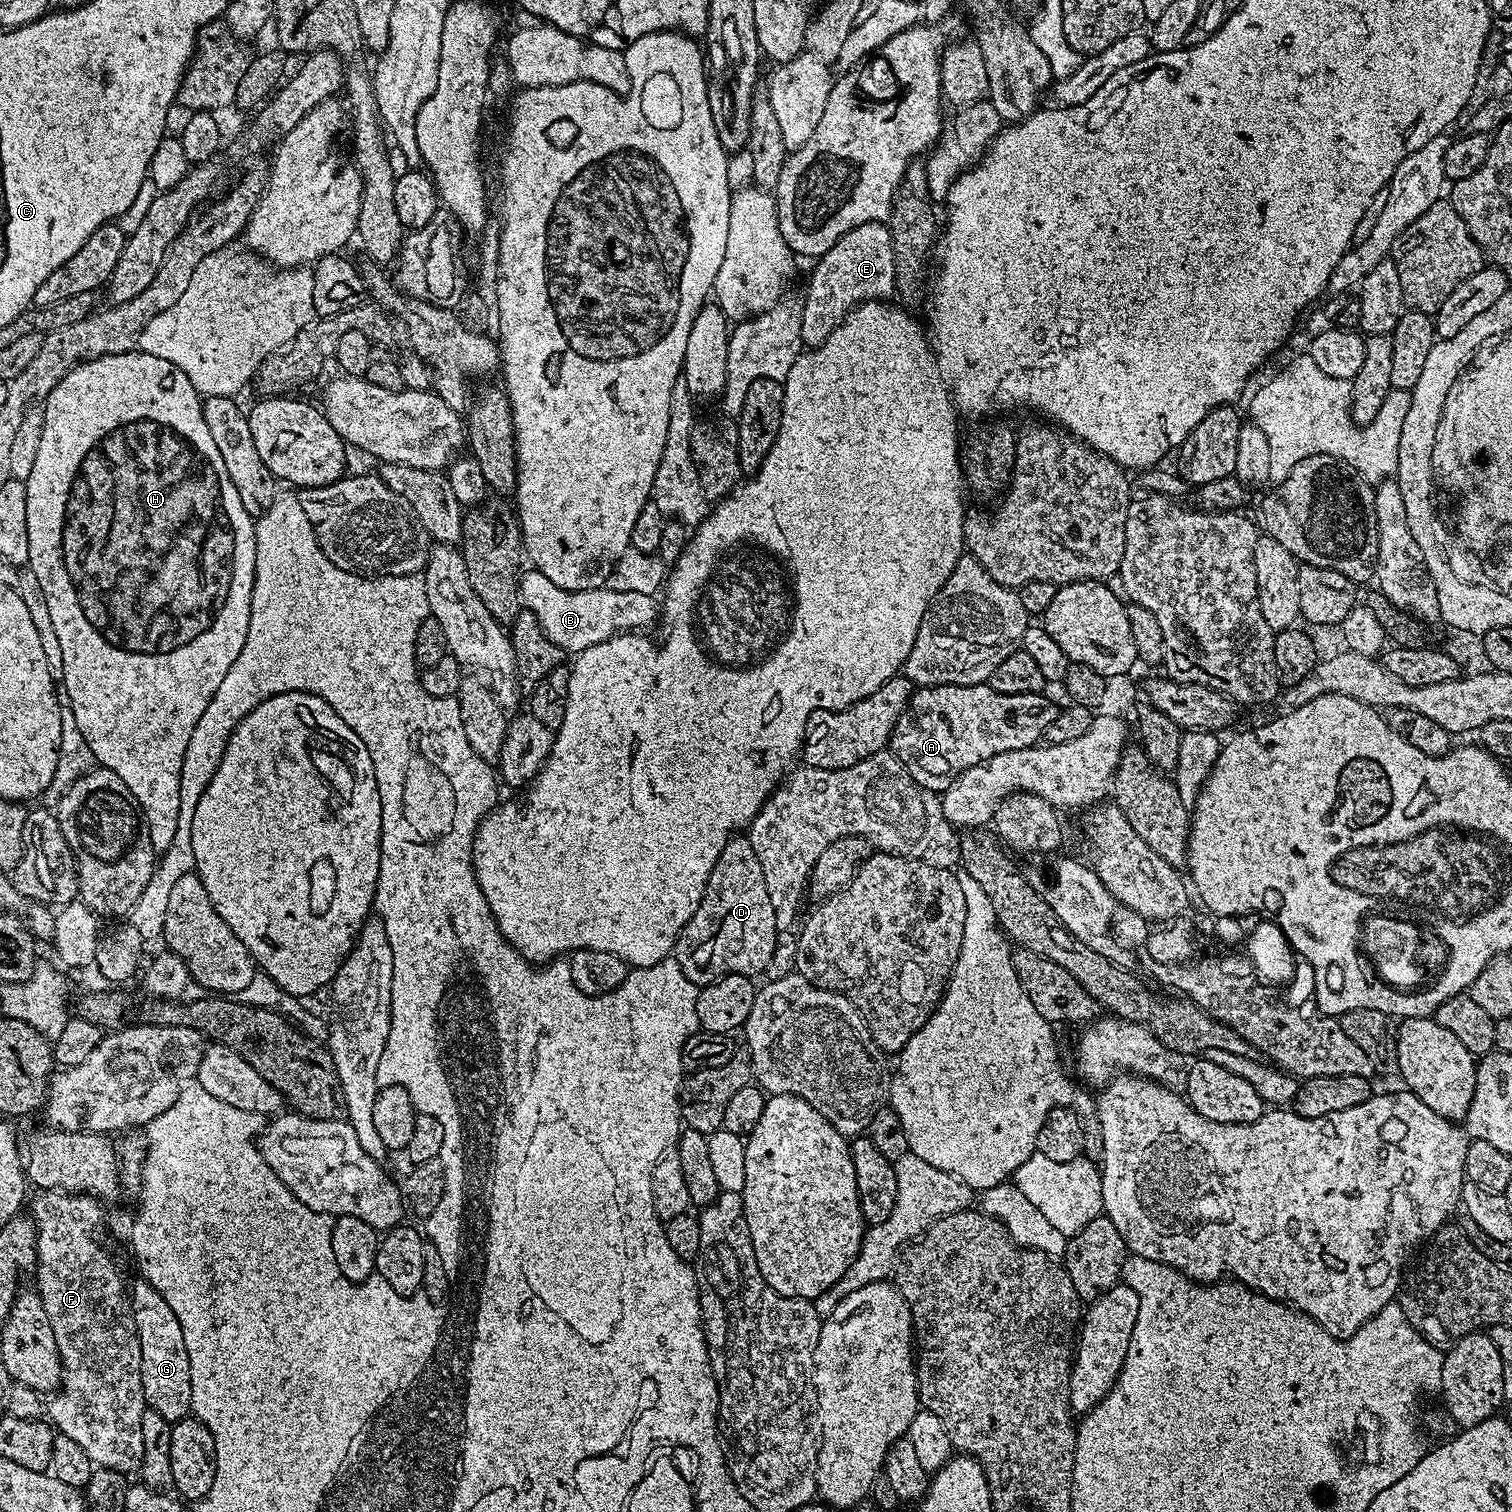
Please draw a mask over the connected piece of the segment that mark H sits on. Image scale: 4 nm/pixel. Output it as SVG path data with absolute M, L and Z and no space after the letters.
M139 350L85 360L84 363L76 365L62 377L58 386L54 386L48 399L43 401L42 407L44 410L42 442L38 442L38 458L34 461L34 470L30 471L30 476L26 481L26 534L30 542L27 567L32 568L34 574L38 574L38 582L42 585L42 594L46 594L46 607L50 610L50 622L54 622L54 631L56 631L58 642L62 645L62 674L64 675L62 692L63 695L64 692L68 695L65 696L66 703L72 707L74 722L78 722L78 730L88 748L88 756L91 759L96 759L95 763L99 767L108 768L114 774L118 774L118 778L122 778L122 782L126 782L126 790L130 790L130 794L135 798L144 826L150 834L153 851L163 854L172 845L174 830L178 830L182 758L186 758L186 746L190 742L190 734L194 734L194 726L198 726L198 718L202 718L206 706L210 706L210 698L214 698L214 690L218 690L222 678L226 678L226 670L230 670L230 666L234 666L238 654L242 654L242 646L246 643L246 630L250 630L250 602L252 601L254 574L256 573L254 517L248 513L246 506L242 506L242 498L238 498L238 490L234 490L234 482L230 482L230 474L226 474L226 466L222 463L222 454L218 454L218 445L214 443L210 429L206 427L200 393L194 390L190 378L186 378L186 374L182 374L182 370L178 370L178 366L174 366L174 362L166 362L166 358L154 358L154 354Z

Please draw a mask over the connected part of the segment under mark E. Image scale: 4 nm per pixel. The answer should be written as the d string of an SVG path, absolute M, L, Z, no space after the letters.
M877 222L874 224L863 224L857 228L851 228L826 254L815 261L816 269L812 272L812 277L808 280L808 293L802 299L800 310L800 343L805 349L816 348L845 320L856 307L866 300L883 301L891 297L896 291L896 267L894 266L894 246L892 245L892 235L887 223Z

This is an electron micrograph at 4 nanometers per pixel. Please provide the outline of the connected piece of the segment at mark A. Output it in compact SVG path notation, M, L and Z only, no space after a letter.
M987 684L958 686L934 686L933 688L917 687L912 693L912 700L907 710L898 718L892 731L891 751L902 762L902 766L918 782L918 786L929 788L934 793L942 794L970 766L994 758L994 754L1006 754L1006 750L1022 750L1041 743L1046 726L1054 722L1058 711L1057 705L1047 700L1047 695L1034 694L998 694Z

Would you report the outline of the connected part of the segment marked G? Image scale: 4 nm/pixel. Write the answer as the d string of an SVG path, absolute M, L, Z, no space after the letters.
M136 1278L130 1284L130 1311L132 1313L132 1321L136 1327L136 1337L140 1343L140 1369L142 1370L142 1390L145 1392L145 1402L147 1407L153 1408L158 1414L162 1414L162 1418L166 1418L169 1424L176 1424L180 1420L189 1419L192 1411L192 1395L190 1394L190 1354L186 1350L186 1342L182 1338L182 1326L178 1326L178 1318L174 1318L174 1310L170 1310L170 1305L166 1303L166 1298L162 1298L162 1294L158 1294L158 1290L154 1290L154 1286L150 1286L147 1280Z

